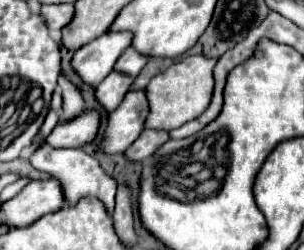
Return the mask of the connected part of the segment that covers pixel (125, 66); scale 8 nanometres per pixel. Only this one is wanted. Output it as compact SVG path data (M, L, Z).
M127 47L127 49L123 51L123 55L117 59L115 71L123 73L123 75L127 75L127 77L131 77L131 79L135 79L147 61L149 61L149 59L145 59L143 55L137 55L137 51L133 51L131 47Z

